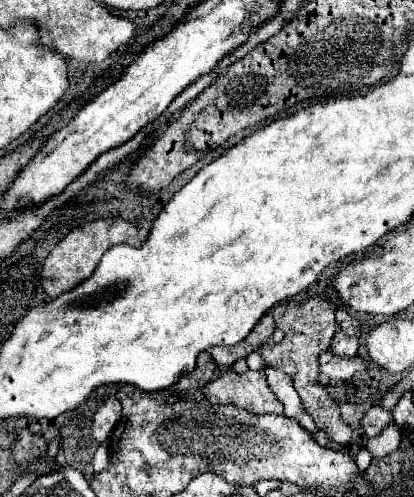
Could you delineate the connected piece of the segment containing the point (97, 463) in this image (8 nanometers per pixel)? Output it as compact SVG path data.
M99 447L92 459L92 466L95 473L100 473L109 466L110 453L107 447Z

